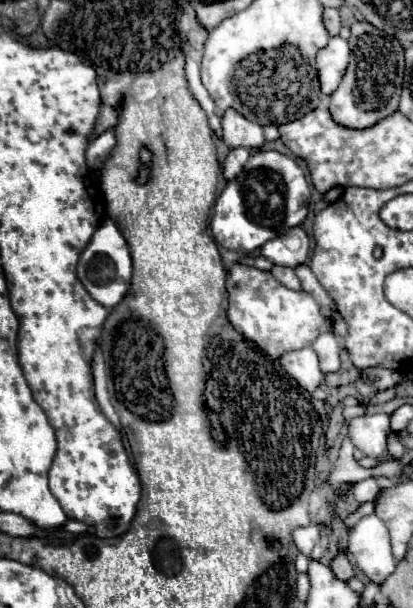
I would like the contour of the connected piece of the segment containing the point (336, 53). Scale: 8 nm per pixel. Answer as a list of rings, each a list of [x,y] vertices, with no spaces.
[[[340,36],[330,38],[330,42],[318,50],[316,68],[318,68],[318,80],[320,80],[322,94],[330,96],[338,88],[340,80],[344,78],[348,58],[350,58],[348,42]]]

